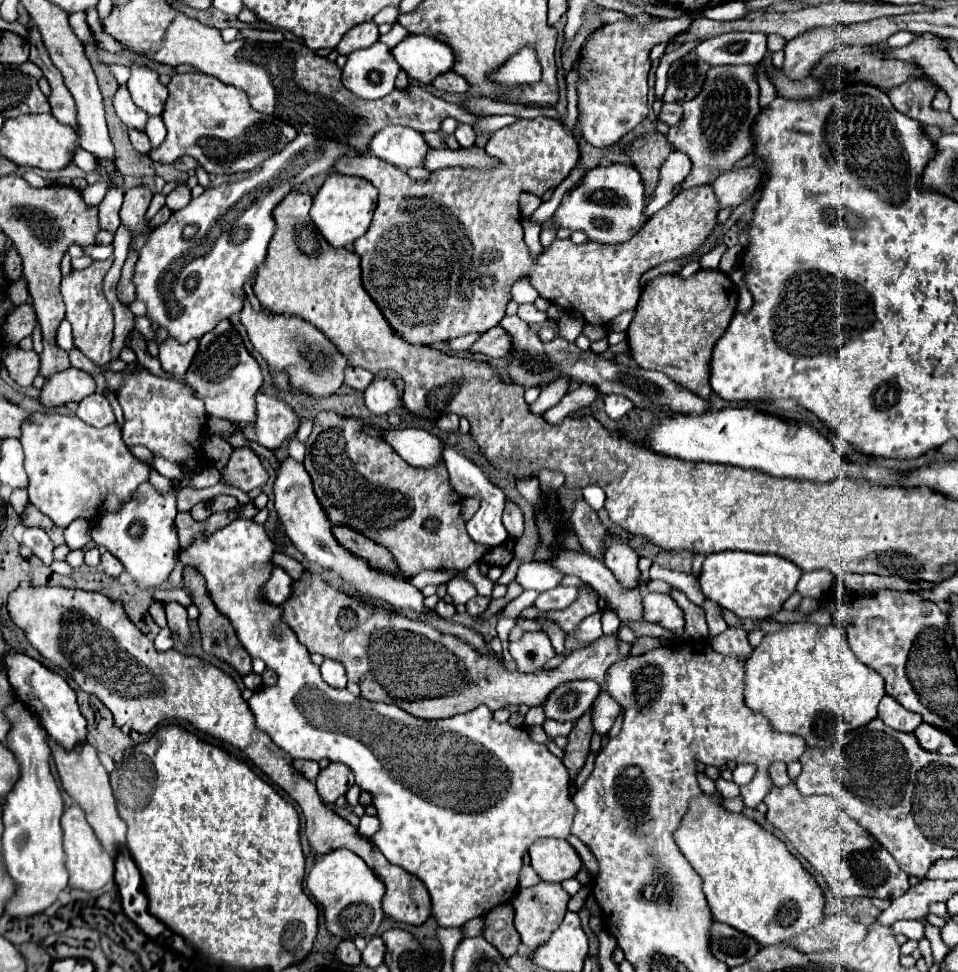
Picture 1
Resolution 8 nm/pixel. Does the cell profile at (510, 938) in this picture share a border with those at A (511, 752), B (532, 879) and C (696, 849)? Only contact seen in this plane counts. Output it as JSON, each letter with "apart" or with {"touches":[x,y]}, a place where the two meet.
{"A":{"touches":[496,906]},"B":"apart","C":"apart"}

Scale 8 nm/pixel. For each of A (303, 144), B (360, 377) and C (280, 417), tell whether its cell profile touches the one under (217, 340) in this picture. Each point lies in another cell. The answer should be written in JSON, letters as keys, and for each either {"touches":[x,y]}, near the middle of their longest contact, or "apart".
{"A":{"touches":[213,327]},"B":"apart","C":{"touches":[255,407]}}

